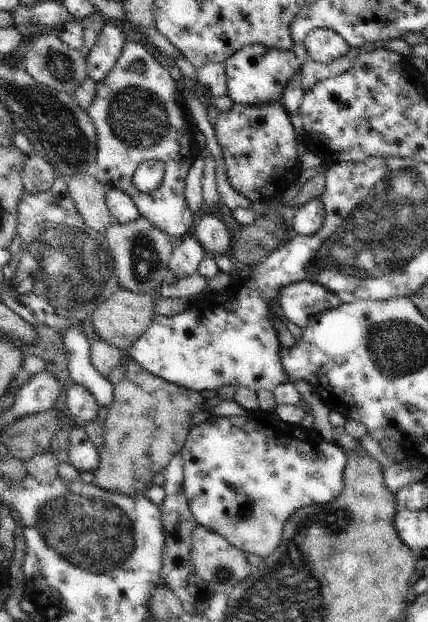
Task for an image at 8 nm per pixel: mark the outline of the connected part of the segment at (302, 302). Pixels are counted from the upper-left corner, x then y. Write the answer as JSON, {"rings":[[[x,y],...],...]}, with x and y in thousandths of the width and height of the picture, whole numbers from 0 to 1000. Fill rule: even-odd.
{"rings":[[[703,450],[652,466],[645,481],[666,513],[710,531],[731,510],[790,495],[799,484],[759,460]]]}

